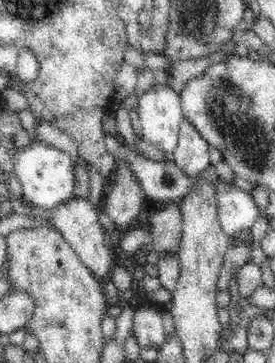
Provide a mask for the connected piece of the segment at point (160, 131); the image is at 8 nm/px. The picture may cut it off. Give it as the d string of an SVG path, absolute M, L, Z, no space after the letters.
M167 83L154 86L138 97L137 113L141 135L163 152L173 153L178 145L183 120L181 99Z

